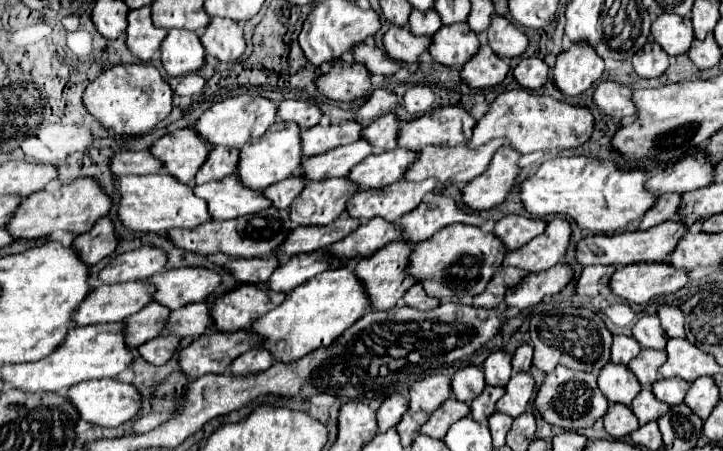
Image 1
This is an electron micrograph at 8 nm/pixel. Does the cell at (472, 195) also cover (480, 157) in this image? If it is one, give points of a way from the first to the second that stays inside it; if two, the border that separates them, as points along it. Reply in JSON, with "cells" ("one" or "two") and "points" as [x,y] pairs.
{"cells":"two","points":[[461,186],[483,174],[489,167],[495,152],[501,146],[508,145]]}

